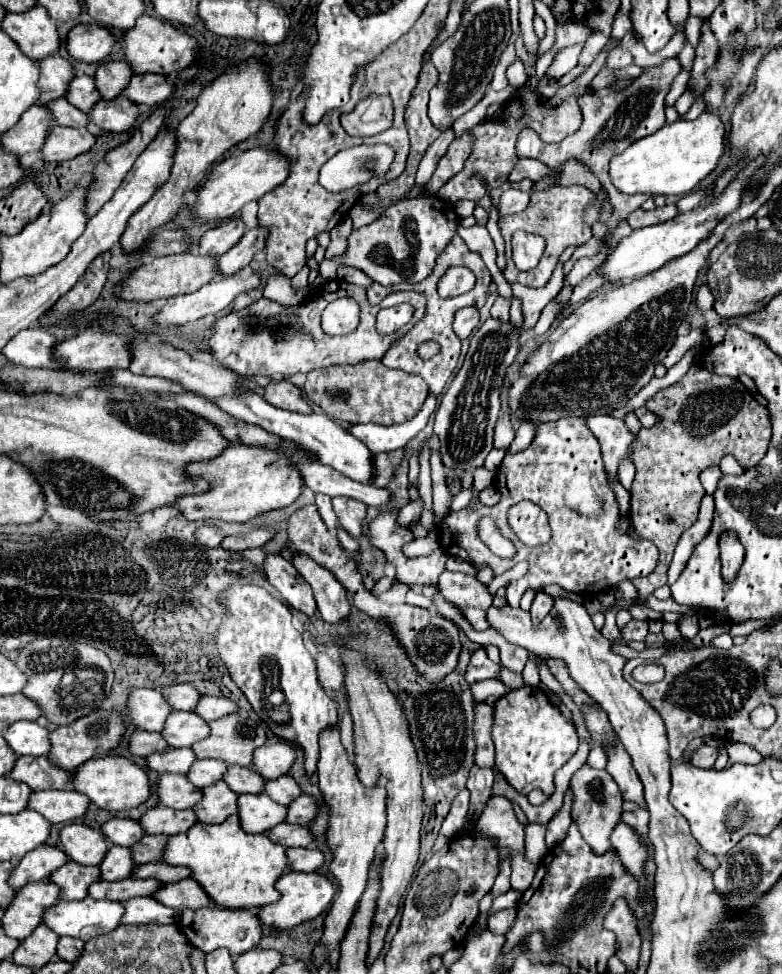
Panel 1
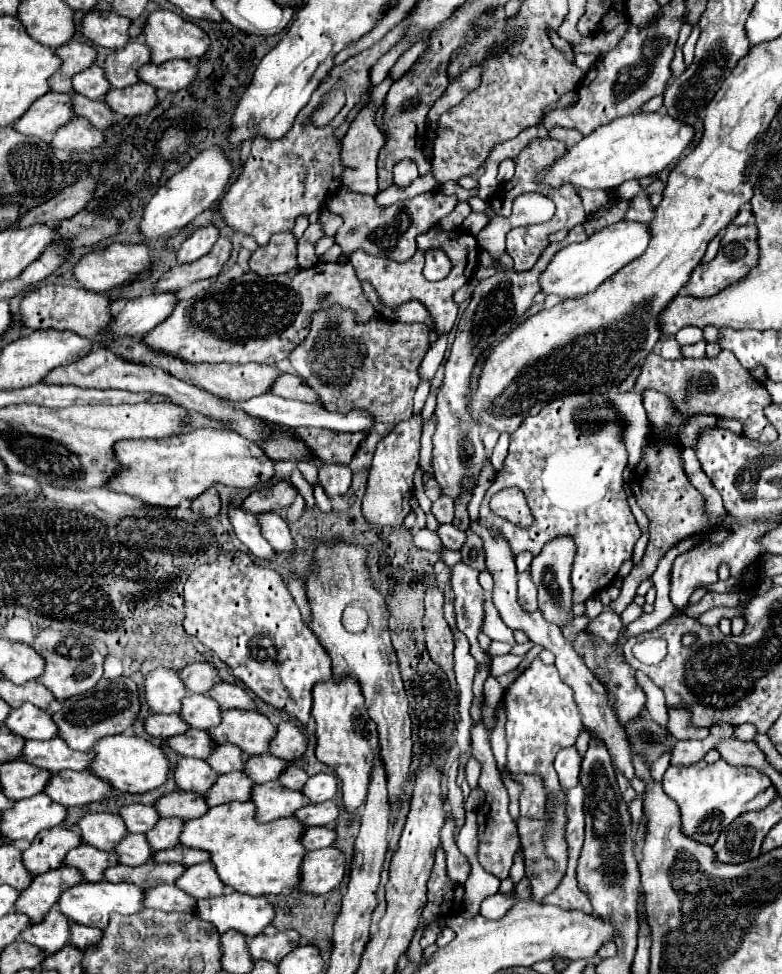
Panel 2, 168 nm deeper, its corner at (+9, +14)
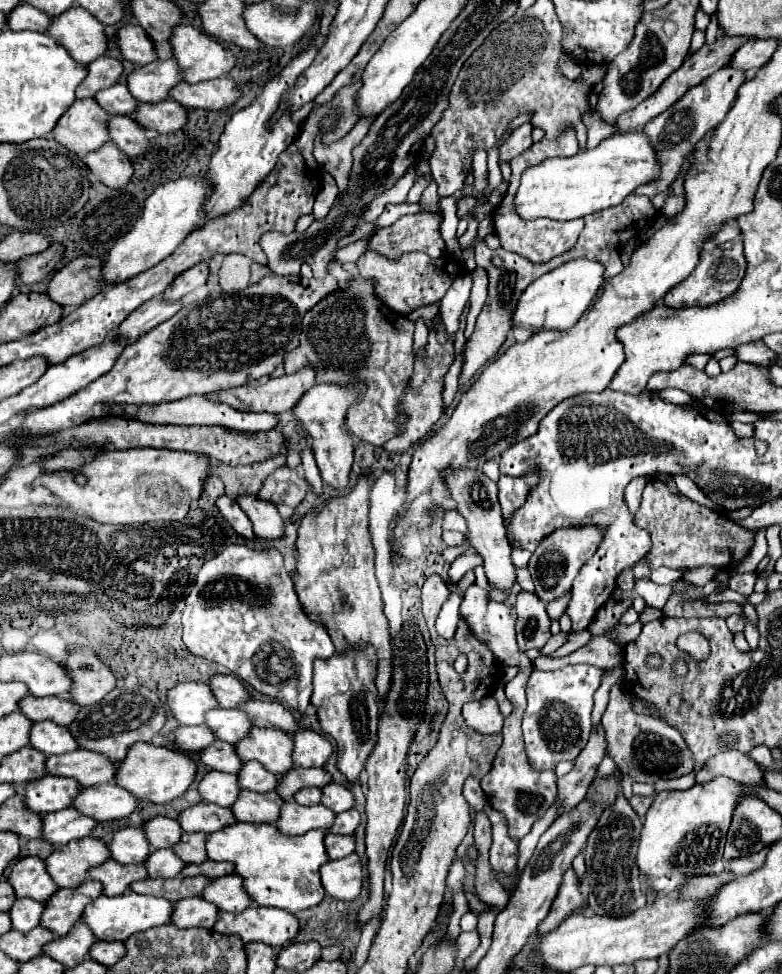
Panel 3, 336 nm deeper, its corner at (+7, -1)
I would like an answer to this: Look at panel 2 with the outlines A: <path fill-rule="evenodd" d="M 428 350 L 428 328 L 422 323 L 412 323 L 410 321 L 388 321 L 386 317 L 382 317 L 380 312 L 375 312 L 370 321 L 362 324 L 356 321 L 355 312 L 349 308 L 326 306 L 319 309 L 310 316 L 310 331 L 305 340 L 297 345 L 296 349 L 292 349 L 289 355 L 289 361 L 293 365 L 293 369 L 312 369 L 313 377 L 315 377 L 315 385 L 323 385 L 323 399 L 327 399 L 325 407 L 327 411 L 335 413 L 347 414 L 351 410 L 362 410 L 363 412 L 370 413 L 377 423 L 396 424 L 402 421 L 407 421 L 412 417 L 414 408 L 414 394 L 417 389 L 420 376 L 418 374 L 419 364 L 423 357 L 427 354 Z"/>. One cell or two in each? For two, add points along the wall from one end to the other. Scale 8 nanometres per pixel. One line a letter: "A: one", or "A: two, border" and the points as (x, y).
A: one

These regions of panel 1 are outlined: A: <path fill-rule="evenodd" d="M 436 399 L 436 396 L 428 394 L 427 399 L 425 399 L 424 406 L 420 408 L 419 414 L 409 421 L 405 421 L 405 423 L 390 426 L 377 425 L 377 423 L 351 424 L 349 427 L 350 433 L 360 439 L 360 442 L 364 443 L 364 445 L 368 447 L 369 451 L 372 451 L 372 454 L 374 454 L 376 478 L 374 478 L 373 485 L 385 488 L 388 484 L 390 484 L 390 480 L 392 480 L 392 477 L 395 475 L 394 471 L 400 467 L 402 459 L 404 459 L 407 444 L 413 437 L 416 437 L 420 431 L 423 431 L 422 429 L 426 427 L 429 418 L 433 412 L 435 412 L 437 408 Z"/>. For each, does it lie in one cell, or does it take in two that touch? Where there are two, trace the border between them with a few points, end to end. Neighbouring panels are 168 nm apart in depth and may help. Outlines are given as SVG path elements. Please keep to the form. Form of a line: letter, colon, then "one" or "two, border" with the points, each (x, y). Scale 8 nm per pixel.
A: two, border (405, 448), (389, 450), (374, 454)

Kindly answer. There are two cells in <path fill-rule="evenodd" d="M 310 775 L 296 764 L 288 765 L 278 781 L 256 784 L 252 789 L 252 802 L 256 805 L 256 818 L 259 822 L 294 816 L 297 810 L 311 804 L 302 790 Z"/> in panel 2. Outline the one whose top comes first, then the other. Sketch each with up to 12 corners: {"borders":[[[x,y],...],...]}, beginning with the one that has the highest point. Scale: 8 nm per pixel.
{"borders":[[[293,763],[278,781],[287,789],[302,791],[310,775]],[[280,781],[256,784],[259,822],[289,818],[311,804]]]}

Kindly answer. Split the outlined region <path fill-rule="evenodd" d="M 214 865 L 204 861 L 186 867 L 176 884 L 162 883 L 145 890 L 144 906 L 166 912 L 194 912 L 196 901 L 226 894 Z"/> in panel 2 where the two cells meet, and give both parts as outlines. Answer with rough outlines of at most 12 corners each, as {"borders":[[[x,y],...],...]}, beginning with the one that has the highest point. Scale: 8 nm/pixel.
{"borders":[[[211,860],[186,867],[176,884],[197,900],[227,892]],[[177,884],[145,890],[144,906],[194,912],[196,901]]]}

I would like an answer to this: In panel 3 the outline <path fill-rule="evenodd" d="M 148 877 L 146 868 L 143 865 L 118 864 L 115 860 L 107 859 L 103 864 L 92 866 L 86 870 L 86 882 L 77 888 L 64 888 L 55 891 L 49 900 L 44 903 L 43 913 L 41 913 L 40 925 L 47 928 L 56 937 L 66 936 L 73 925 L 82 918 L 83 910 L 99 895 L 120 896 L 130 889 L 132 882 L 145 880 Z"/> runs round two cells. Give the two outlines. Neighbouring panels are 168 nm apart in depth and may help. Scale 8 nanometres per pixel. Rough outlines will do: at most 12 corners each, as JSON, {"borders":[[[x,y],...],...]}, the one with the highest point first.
{"borders":[[[112,859],[86,870],[102,885],[102,895],[120,896],[145,880],[143,865]],[[86,879],[56,890],[44,903],[40,925],[66,936],[102,885]]]}

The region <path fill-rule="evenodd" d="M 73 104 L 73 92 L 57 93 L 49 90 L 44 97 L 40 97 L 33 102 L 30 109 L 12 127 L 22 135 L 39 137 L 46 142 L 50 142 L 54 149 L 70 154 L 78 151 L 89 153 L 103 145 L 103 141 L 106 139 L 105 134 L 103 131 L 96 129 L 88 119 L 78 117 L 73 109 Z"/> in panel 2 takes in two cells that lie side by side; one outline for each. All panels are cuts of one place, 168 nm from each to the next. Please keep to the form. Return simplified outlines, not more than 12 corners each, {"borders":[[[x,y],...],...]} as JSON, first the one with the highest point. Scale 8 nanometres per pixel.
{"borders":[[[49,90],[12,127],[46,142],[78,118],[73,92]],[[78,117],[56,131],[50,144],[70,154],[101,147],[103,131]]]}

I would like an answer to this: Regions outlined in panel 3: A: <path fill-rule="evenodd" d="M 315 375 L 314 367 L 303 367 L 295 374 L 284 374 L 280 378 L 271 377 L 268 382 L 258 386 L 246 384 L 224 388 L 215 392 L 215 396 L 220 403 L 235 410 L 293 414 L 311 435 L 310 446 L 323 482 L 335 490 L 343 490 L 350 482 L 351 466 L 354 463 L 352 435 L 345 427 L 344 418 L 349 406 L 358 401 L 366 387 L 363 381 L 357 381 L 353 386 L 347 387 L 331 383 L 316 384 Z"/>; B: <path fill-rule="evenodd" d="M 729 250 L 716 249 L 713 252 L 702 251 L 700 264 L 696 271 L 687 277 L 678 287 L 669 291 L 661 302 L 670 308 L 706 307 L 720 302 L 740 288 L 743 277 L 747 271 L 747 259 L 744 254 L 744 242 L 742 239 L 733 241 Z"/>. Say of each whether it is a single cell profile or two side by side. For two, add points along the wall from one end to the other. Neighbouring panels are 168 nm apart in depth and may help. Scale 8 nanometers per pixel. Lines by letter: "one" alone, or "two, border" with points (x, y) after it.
A: two, border (316, 384), (311, 386), (300, 397), (290, 411)
B: one

